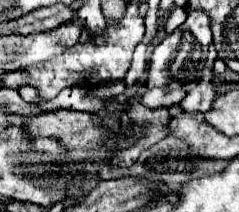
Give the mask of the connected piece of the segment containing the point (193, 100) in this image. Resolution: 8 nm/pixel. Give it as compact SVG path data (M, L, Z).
M215 44L209 46L209 58L205 62L205 68L201 72L201 78L195 82L195 86L187 92L187 96L181 102L183 110L199 110L199 112L207 112L211 102L215 100L215 84L213 84L213 62L217 58L217 50Z

